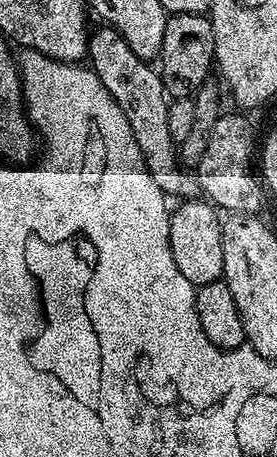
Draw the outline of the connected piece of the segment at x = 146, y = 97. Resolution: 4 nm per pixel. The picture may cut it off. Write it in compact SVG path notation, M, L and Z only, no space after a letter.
M105 24L99 27L89 33L87 59L92 71L98 74L99 81L109 90L110 96L125 115L151 177L154 178L154 182L158 182L164 195L169 198L175 197L175 192L180 198L199 197L200 184L196 180L195 171L185 168L180 163L178 142L170 138L166 119L170 100L160 80L159 71L149 61L138 58L116 30Z

